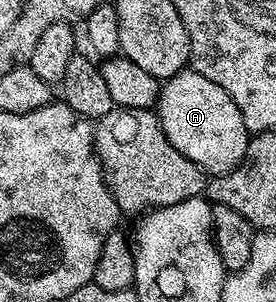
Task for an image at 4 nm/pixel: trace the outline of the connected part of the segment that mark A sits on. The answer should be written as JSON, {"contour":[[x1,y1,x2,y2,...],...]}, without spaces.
{"contour":[[184,69,166,80,159,89,157,114,165,137,177,153,185,153,208,176,226,175,247,158,249,132,241,109,221,85,213,85,201,73]]}

